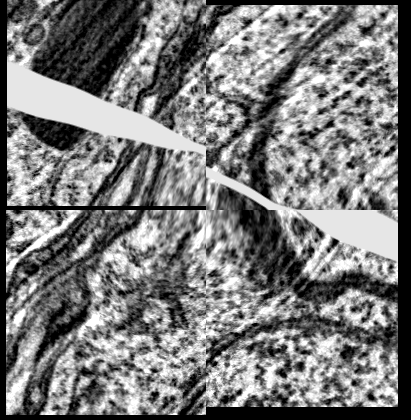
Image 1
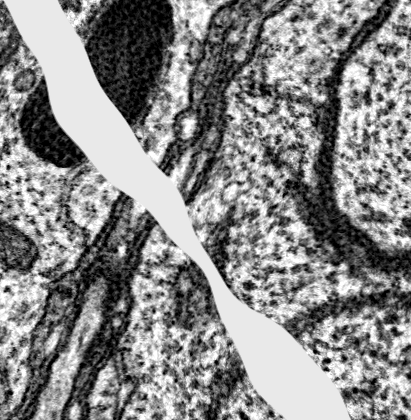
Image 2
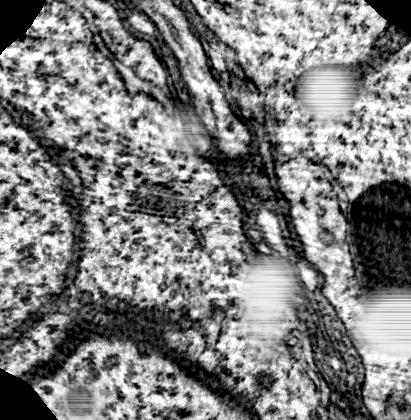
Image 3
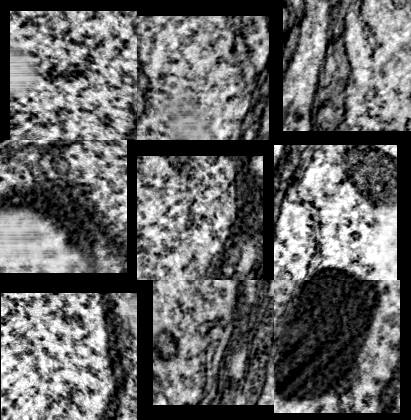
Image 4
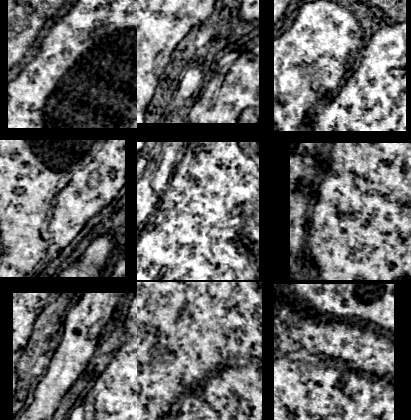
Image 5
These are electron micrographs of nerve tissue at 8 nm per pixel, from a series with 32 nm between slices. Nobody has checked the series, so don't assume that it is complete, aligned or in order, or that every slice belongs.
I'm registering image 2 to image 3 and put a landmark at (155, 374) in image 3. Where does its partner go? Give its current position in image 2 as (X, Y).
(353, 183)

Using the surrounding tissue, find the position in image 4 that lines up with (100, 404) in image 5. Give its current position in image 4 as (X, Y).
(240, 80)

